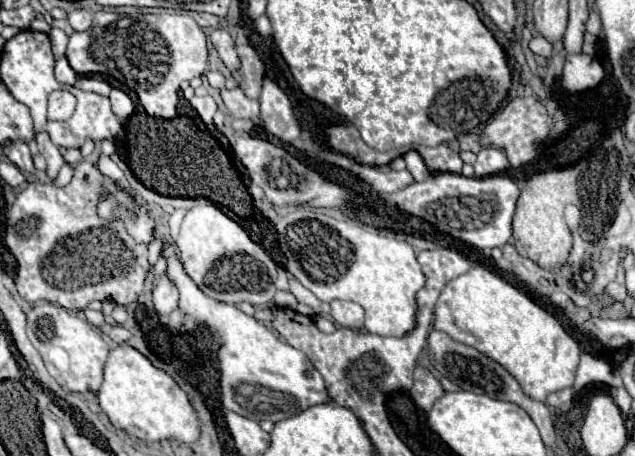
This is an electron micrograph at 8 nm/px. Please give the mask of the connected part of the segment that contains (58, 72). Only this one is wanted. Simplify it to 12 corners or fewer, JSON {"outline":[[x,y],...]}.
{"outline":[[67,58],[57,60],[55,78],[61,84],[77,82]]}

